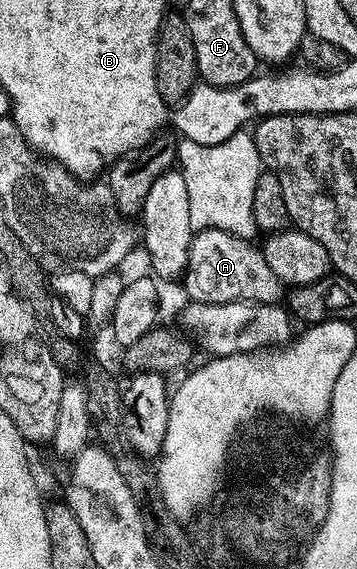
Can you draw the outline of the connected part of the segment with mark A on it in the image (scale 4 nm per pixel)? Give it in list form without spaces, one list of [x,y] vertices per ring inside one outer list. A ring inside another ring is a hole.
[[[200,230],[191,237],[190,251],[184,271],[186,294],[191,303],[224,304],[225,302],[252,302],[260,306],[281,303],[284,284],[268,268],[265,253],[254,247],[253,241],[238,238],[223,230]]]

